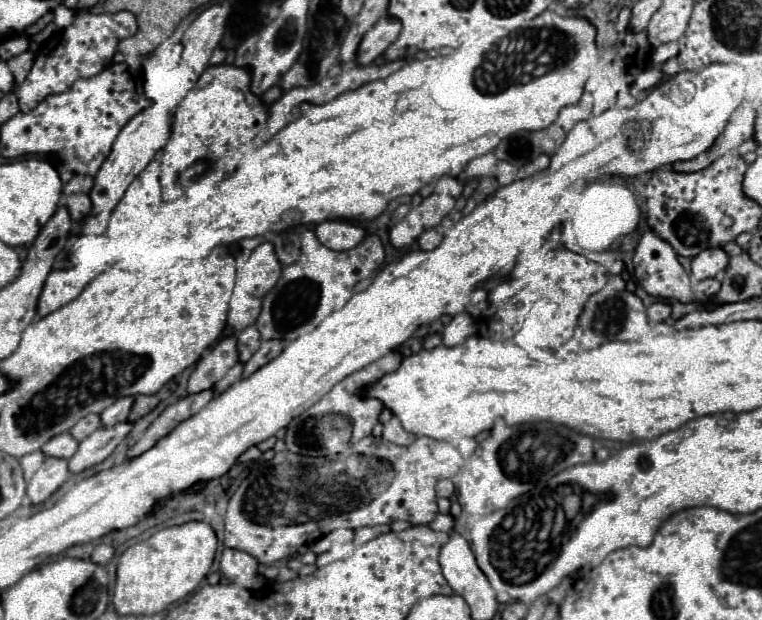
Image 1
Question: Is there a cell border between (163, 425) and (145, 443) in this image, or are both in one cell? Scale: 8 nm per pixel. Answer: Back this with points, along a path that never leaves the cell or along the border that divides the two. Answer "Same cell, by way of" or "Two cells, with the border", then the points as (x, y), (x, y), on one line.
Same cell, by way of (152, 432)

